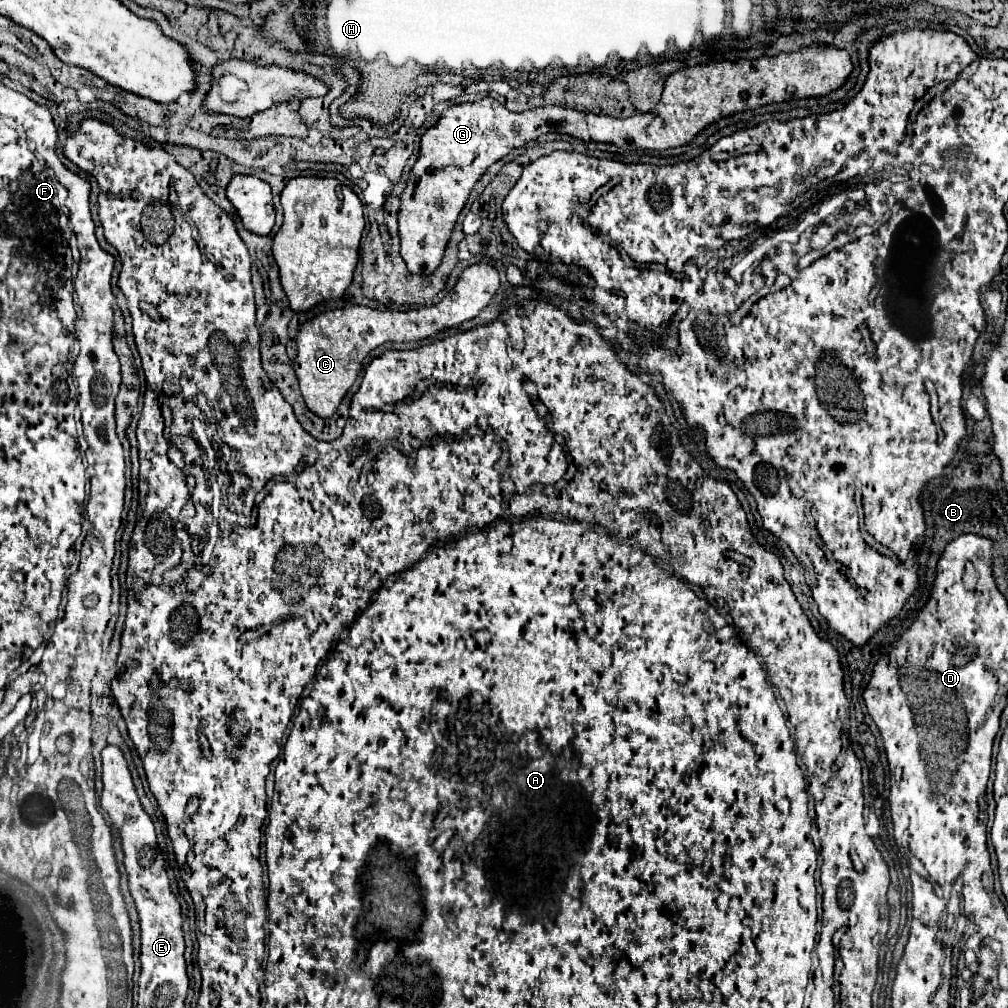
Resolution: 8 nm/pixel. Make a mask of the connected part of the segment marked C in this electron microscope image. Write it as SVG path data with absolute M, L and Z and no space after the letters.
M477 262L467 266L459 274L455 288L449 290L441 302L425 308L381 312L369 306L345 304L337 310L319 312L315 318L299 326L295 338L297 356L293 360L293 368L307 408L321 418L329 418L355 382L361 370L361 362L369 356L371 350L379 348L385 342L417 342L445 328L459 326L461 322L475 318L485 306L489 306L497 288L499 274L495 266L487 262Z

